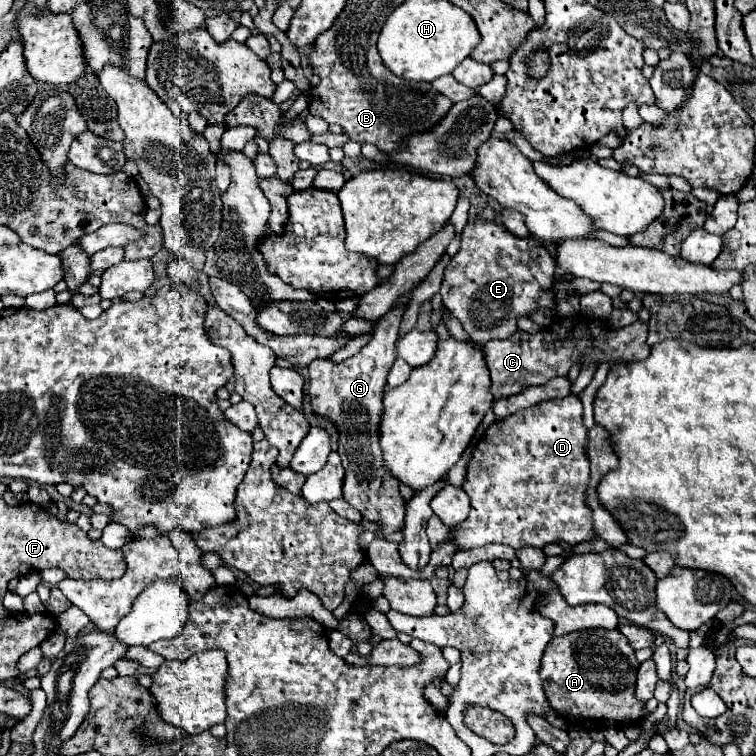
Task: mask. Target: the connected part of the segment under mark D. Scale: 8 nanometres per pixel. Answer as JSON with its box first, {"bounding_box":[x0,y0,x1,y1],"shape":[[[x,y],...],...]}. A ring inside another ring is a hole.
{"bounding_box":[452,394,596,550],"shape":[[[572,394],[558,402],[542,402],[530,410],[494,422],[486,436],[474,446],[472,460],[462,485],[470,497],[470,514],[464,522],[452,528],[456,550],[470,550],[492,542],[512,546],[514,550],[532,546],[544,548],[546,544],[564,542],[576,546],[596,538],[592,526],[592,508],[586,504],[586,490],[590,482],[590,462],[586,456],[588,430],[582,424],[582,402]]]}

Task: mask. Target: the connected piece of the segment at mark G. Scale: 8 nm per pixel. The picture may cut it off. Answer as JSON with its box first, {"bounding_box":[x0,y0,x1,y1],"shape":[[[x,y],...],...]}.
{"bounding_box":[308,310,404,530],"shape":[[[398,310],[398,314],[386,314],[378,320],[372,340],[352,358],[336,364],[330,360],[318,360],[308,366],[308,394],[310,394],[310,408],[314,414],[320,414],[328,418],[336,430],[338,430],[338,454],[342,458],[342,466],[346,470],[344,476],[344,500],[350,502],[360,514],[366,514],[366,518],[374,518],[374,522],[382,522],[386,530],[402,530],[404,526],[404,498],[400,494],[400,480],[386,470],[386,464],[382,460],[382,448],[380,448],[380,418],[382,418],[382,398],[384,398],[384,386],[386,376],[396,360],[396,340],[398,340],[398,326],[402,320],[404,310]]]}

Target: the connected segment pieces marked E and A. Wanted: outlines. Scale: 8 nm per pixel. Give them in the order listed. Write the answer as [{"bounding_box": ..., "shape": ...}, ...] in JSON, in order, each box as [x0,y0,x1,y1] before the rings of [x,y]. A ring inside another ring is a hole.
[{"bounding_box":[440,220,556,344],"shape":[[[476,220],[476,222],[468,222],[462,232],[460,250],[450,260],[450,264],[444,272],[444,282],[442,282],[440,294],[442,294],[444,306],[462,322],[470,340],[474,340],[476,344],[486,344],[494,338],[510,338],[510,334],[514,334],[514,330],[518,330],[516,318],[528,316],[530,312],[534,312],[538,308],[554,308],[554,300],[552,300],[554,298],[554,292],[552,292],[554,270],[556,270],[554,256],[542,242],[538,242],[534,238],[518,240],[518,238],[510,236],[508,230],[504,230],[502,226],[498,226],[494,222]]]},{"bounding_box":[540,628,648,726],"shape":[[[590,628],[552,638],[542,656],[540,678],[550,708],[566,722],[594,720],[610,726],[628,726],[648,716],[648,712],[644,712],[644,702],[638,702],[634,694],[638,668],[640,662],[626,636],[616,628]]]}]

